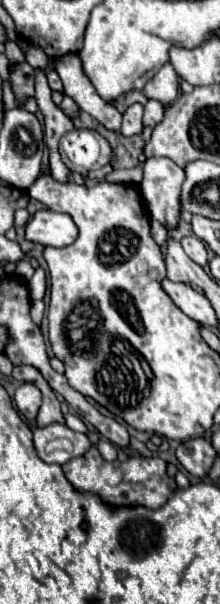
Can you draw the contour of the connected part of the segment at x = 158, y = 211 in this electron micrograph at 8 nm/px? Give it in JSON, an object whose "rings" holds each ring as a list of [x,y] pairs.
{"rings":[[[147,158],[143,162],[141,194],[149,214],[175,228],[179,222],[179,194],[185,172],[169,158]]]}

